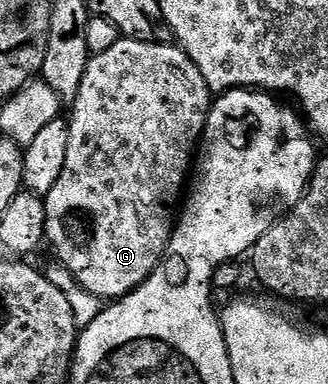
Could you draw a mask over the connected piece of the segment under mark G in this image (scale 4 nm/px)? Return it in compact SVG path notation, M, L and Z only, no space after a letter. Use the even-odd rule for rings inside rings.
M119 37L118 42L112 44L112 48L108 48L108 52L93 55L90 63L86 65L84 80L80 80L80 88L72 103L74 111L68 114L70 131L68 132L68 156L64 159L64 172L60 172L60 180L52 184L52 192L44 195L44 201L48 246L58 253L57 261L65 266L72 277L92 296L103 300L117 300L125 294L130 294L145 282L146 277L166 257L170 234L176 225L176 211L183 201L184 191L187 189L188 179L192 174L192 163L195 161L202 135L206 133L206 117L210 115L211 105L212 91L208 88L204 76L200 76L200 68L192 64L192 60L177 44L141 42Z

